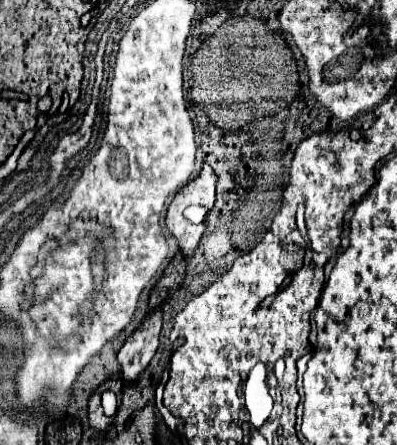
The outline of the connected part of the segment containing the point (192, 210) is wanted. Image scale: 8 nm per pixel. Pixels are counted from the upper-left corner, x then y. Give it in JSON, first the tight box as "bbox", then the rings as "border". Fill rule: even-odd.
{"bbox":[166,165,216,259],"border":[[[204,165],[202,167],[202,173],[194,181],[190,181],[188,185],[184,185],[176,193],[174,201],[168,207],[168,213],[166,213],[166,229],[178,241],[180,251],[182,251],[182,255],[186,259],[190,259],[194,255],[196,247],[200,245],[200,239],[202,239],[202,235],[206,231],[206,225],[204,225],[206,215],[212,209],[212,205],[214,206],[214,195],[216,195],[216,175],[214,175],[214,171],[208,165]]]}

